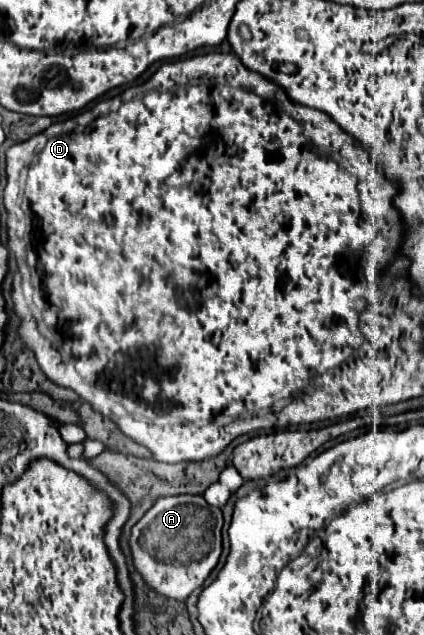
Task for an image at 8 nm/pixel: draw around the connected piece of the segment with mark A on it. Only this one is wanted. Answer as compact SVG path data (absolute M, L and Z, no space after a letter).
M203 496L159 498L131 528L129 548L133 566L153 592L173 600L187 600L217 566L221 556L221 528L221 510L207 504Z

